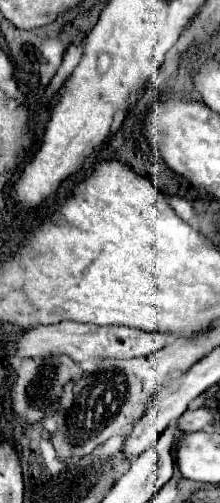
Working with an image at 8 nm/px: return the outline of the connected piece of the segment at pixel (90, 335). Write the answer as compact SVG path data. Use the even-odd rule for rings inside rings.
M60 322L56 326L38 326L30 332L26 332L18 340L18 354L20 358L36 358L36 356L54 356L54 354L66 354L74 362L88 360L92 356L108 356L108 358L136 358L136 356L148 356L148 352L154 352L162 348L170 336L164 336L162 332L140 332L140 328L124 328L124 326L96 326L96 324L76 324L76 322Z

